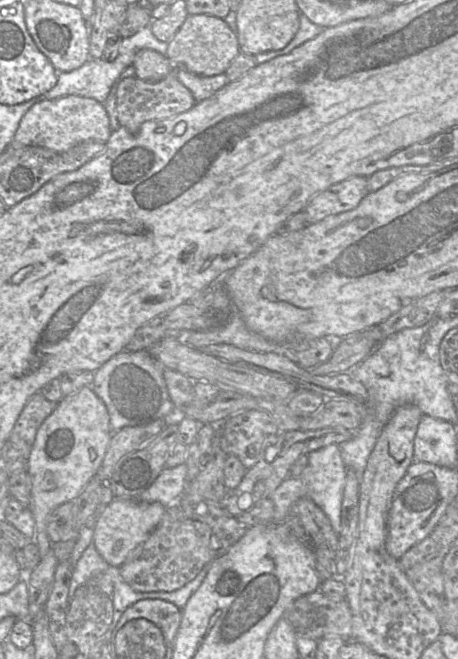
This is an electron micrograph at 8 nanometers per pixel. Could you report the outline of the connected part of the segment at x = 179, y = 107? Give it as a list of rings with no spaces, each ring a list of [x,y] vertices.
[[[176,67],[162,80],[149,82],[134,76],[123,75],[116,83],[116,113],[121,127],[137,134],[144,122],[173,118],[196,105],[191,91],[177,78]]]

